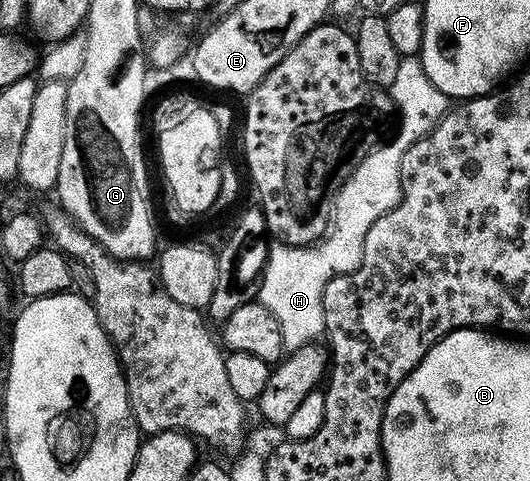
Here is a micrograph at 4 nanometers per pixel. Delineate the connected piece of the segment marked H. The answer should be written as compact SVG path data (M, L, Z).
M402 57L399 63L399 75L395 75L395 83L391 87L391 101L397 109L401 112L401 130L394 135L393 141L389 141L378 144L374 147L368 155L359 163L359 167L355 170L351 176L347 179L347 183L343 183L343 187L339 191L337 196L337 202L333 208L333 220L330 224L328 233L317 242L316 245L282 245L280 243L273 244L274 246L269 251L269 258L265 261L265 274L262 275L261 281L259 277L259 300L263 307L267 307L267 311L271 311L271 315L275 315L275 319L279 319L279 327L283 331L283 343L285 344L286 350L292 351L303 347L304 345L314 344L325 332L325 316L323 315L323 291L327 287L327 283L332 277L338 277L340 273L350 273L355 271L359 267L361 262L361 256L363 255L363 243L365 242L365 236L367 231L371 231L371 223L375 223L375 219L379 219L389 209L393 209L399 203L401 198L401 164L403 163L403 155L409 150L410 146L414 145L415 142L428 135L430 131L435 128L441 121L441 116L449 112L451 108L451 99L443 91L439 91L435 87L435 83L431 83L431 79L427 79L427 75L423 71L420 60L417 57Z

